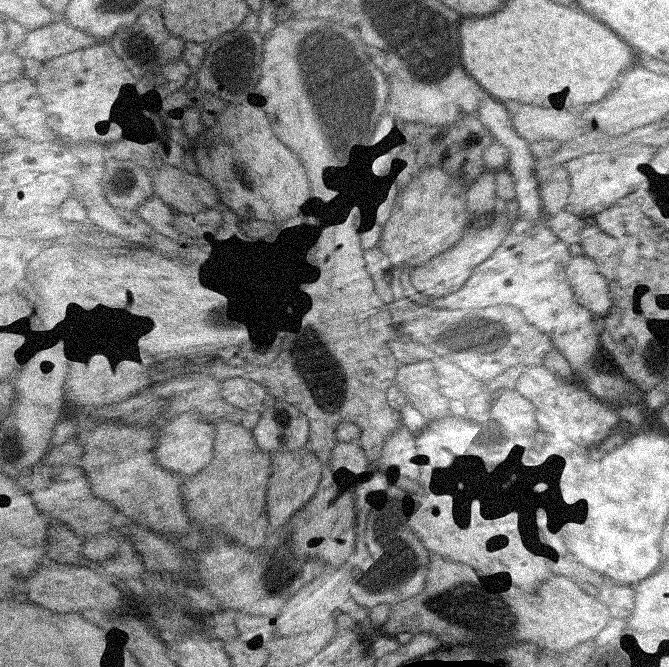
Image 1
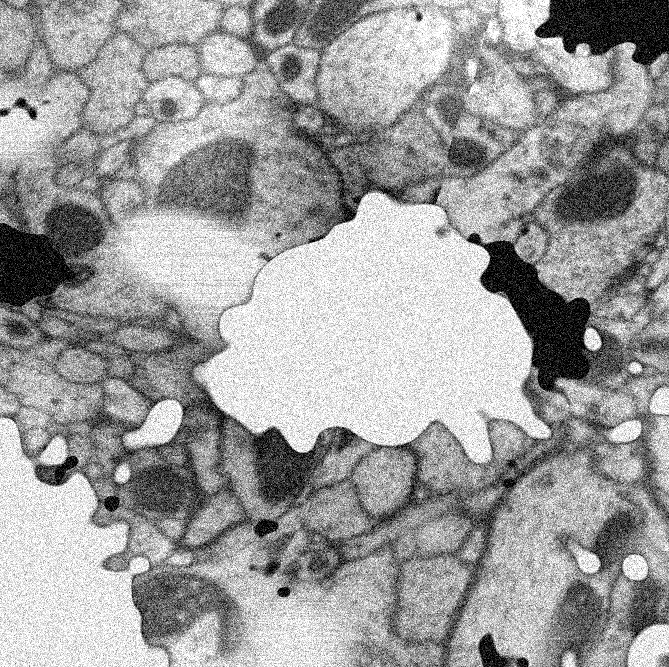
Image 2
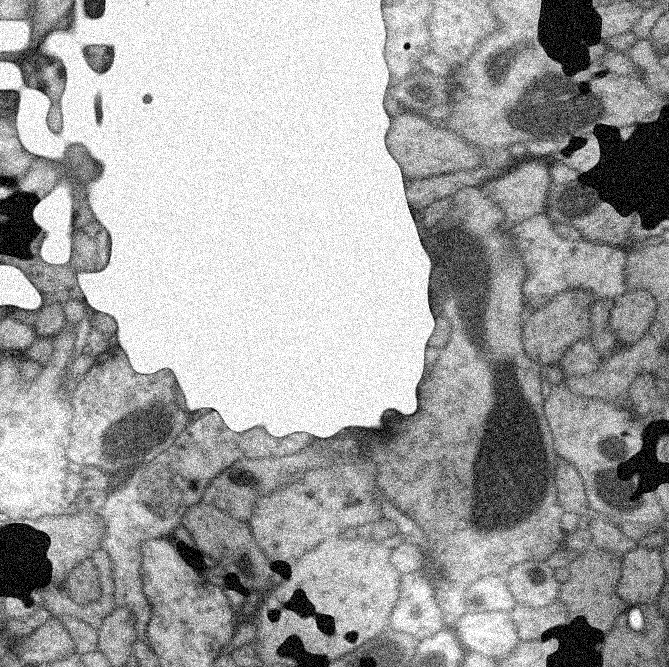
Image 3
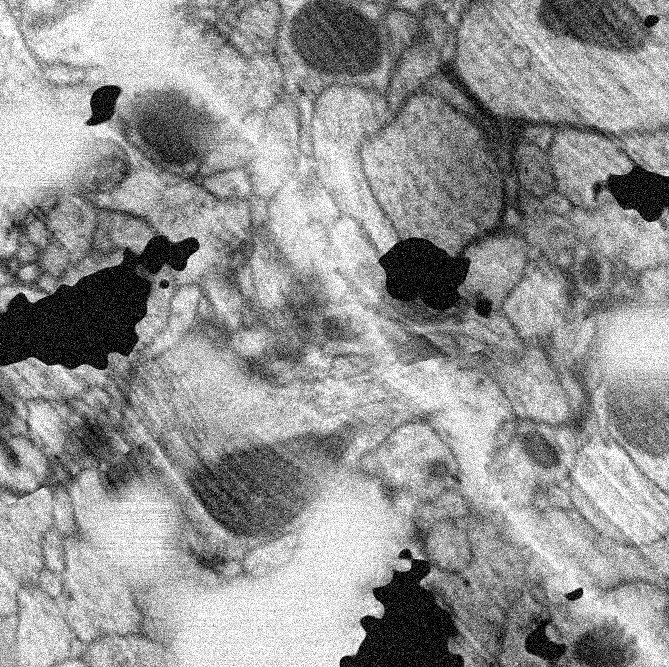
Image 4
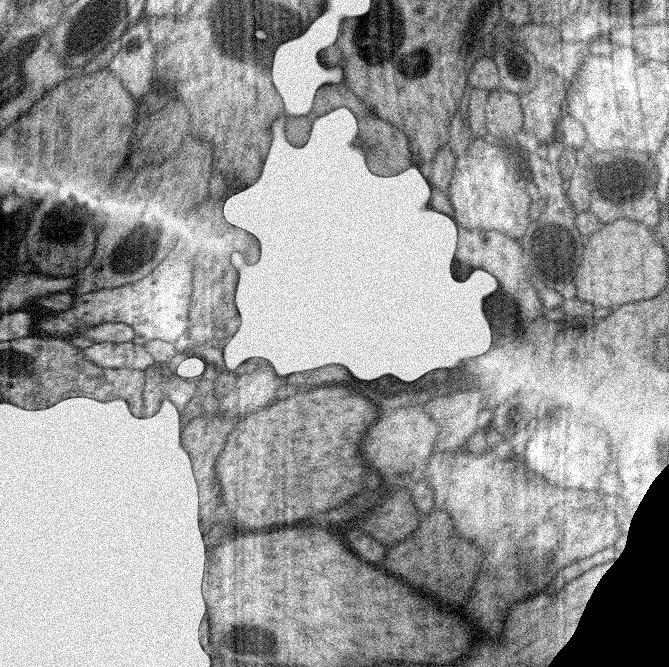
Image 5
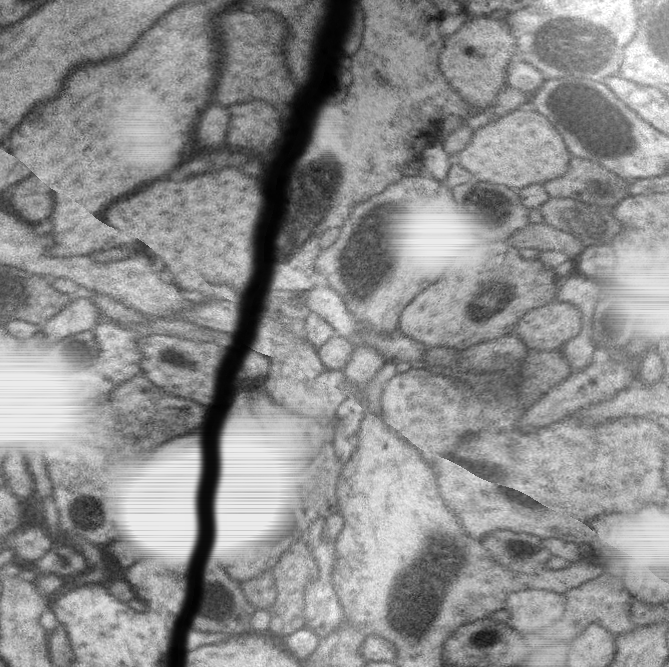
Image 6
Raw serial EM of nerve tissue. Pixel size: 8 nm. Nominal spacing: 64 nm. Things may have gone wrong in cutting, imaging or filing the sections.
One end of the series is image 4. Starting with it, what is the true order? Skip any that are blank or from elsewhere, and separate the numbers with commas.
4, 3, 2, 5, 1, 6

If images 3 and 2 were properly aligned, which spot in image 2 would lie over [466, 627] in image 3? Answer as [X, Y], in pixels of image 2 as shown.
[240, 60]

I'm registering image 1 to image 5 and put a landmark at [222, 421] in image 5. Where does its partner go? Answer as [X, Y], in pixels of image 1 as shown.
[569, 124]

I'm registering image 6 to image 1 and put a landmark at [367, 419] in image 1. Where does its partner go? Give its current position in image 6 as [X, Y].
[359, 637]

